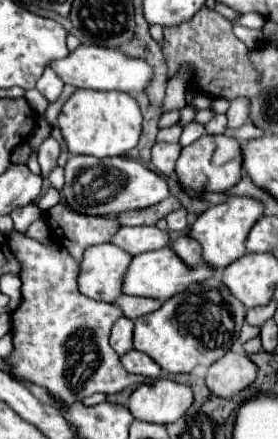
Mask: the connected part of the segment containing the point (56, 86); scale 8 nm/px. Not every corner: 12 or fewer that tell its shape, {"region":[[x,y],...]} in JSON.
{"region":[[50,66],[40,76],[38,88],[50,102],[60,96],[60,82]]}

